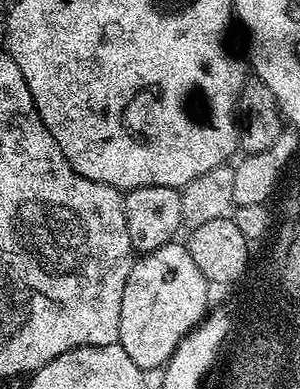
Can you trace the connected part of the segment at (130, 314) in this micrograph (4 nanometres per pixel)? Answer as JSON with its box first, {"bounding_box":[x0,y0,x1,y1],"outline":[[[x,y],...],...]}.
{"bounding_box":[118,241,208,373],"outline":[[[173,241],[141,254],[133,262],[130,277],[126,277],[118,321],[119,345],[126,349],[130,361],[145,373],[151,373],[155,367],[163,368],[182,339],[208,314],[208,290],[208,280],[202,269],[194,265],[194,257],[190,257],[183,242]]]}

